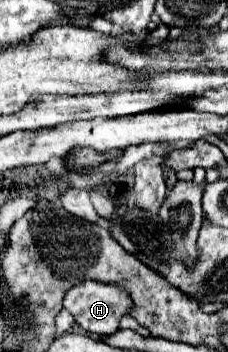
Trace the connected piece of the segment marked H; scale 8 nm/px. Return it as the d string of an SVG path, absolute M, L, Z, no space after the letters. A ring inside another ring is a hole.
M86 280L66 292L64 308L84 330L110 336L118 330L120 318L128 314L130 296L114 284Z

